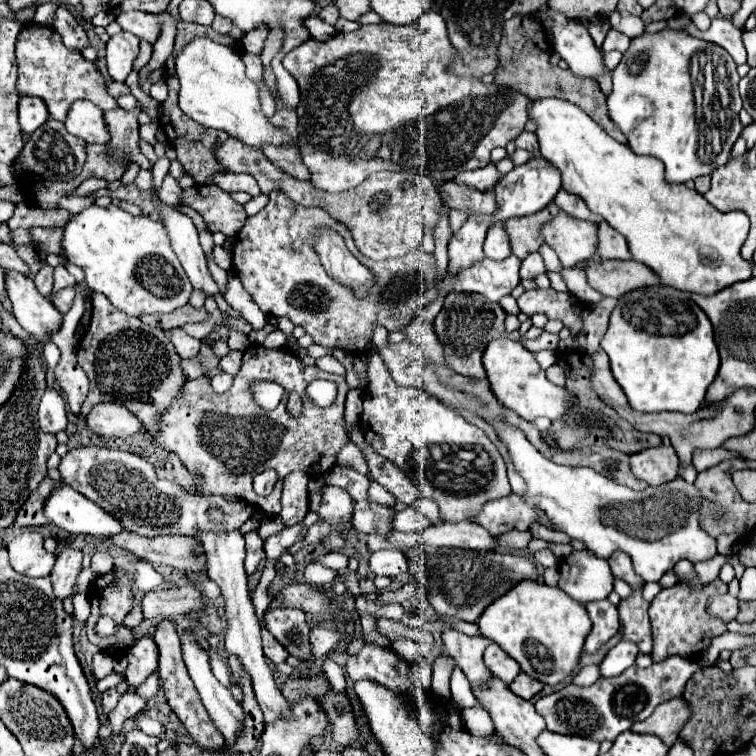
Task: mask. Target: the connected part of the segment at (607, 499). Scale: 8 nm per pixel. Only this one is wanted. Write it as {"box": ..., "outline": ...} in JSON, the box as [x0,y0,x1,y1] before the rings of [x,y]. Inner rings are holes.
{"box":[469,402,717,582],"outline":[[[485,402],[477,404],[477,412],[495,428],[499,442],[509,454],[509,462],[515,466],[517,474],[523,476],[527,490],[525,494],[511,492],[509,496],[485,502],[477,514],[469,516],[469,522],[483,526],[491,534],[503,534],[513,528],[527,530],[531,524],[541,522],[539,512],[543,512],[553,530],[581,540],[587,550],[601,558],[609,558],[615,550],[627,552],[633,560],[635,572],[645,582],[659,582],[661,576],[683,558],[701,562],[717,554],[715,540],[699,528],[699,492],[683,478],[635,492],[591,468],[569,468],[547,460],[517,426],[511,426],[501,414],[491,416]],[[641,502],[643,516],[639,514]]]}

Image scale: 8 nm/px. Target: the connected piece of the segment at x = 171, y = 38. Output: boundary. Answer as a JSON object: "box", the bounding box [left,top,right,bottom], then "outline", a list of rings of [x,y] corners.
{"box":[139,12,175,92],"outline":[[[167,12],[163,14],[165,16],[165,24],[161,28],[161,34],[157,38],[157,42],[153,44],[153,56],[151,56],[151,62],[147,66],[143,67],[139,74],[139,84],[145,92],[149,92],[152,84],[149,84],[149,74],[155,70],[155,68],[161,68],[165,66],[165,60],[171,56],[173,52],[173,42],[175,42],[175,18],[171,18]]]}

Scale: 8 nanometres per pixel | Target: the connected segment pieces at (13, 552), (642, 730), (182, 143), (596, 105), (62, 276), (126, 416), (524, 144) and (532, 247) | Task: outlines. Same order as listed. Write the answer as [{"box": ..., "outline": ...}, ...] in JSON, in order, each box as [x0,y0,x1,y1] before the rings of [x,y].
[{"box":[7,530,55,578],"outline":[[[35,530],[17,534],[9,542],[7,550],[9,550],[11,566],[21,574],[37,578],[37,576],[47,576],[53,570],[55,554],[45,550],[43,536]]]},{"box":[631,698,691,746],"outline":[[[673,698],[673,700],[659,704],[647,720],[635,722],[631,726],[631,730],[637,734],[653,734],[653,736],[661,738],[667,746],[671,746],[677,740],[683,724],[689,720],[689,716],[691,716],[691,710],[685,704],[685,700]]]},{"box":[159,72,225,186],"outline":[[[169,72],[165,82],[169,86],[169,96],[163,102],[163,112],[161,112],[161,118],[159,118],[159,128],[165,132],[167,140],[173,144],[173,148],[177,152],[177,160],[181,162],[181,166],[185,168],[185,172],[191,174],[197,184],[209,184],[211,186],[213,184],[213,176],[219,174],[219,172],[225,172],[225,168],[219,164],[219,160],[215,156],[215,152],[223,144],[225,136],[219,130],[205,128],[205,126],[189,120],[189,116],[185,116],[181,112],[181,108],[177,106],[177,92],[179,92],[177,78]]]},{"box":[495,16,627,144],"outline":[[[513,16],[511,20],[505,22],[503,38],[501,38],[501,44],[499,44],[499,74],[495,76],[495,82],[505,84],[505,86],[513,86],[513,88],[521,88],[521,92],[529,98],[555,96],[555,98],[567,100],[571,104],[577,104],[611,138],[627,144],[621,130],[609,120],[609,116],[605,112],[605,94],[601,92],[599,84],[597,82],[589,84],[587,80],[577,78],[573,72],[567,72],[567,70],[561,70],[561,68],[551,68],[551,64],[549,64],[551,46],[547,42],[545,32],[541,30],[541,24],[535,24],[535,22],[537,20],[533,16]]]},{"box":[55,268,75,292],"outline":[[[59,268],[55,272],[55,292],[59,292],[65,286],[75,286],[75,278],[65,268]]]},{"box":[85,402,143,438],"outline":[[[101,402],[85,416],[87,428],[103,438],[127,438],[137,434],[143,424],[117,402]]]},{"box":[515,132,539,152],"outline":[[[521,132],[521,134],[515,138],[515,146],[517,146],[517,148],[523,148],[523,150],[539,152],[539,142],[537,142],[537,136],[535,136],[533,132]]]},{"box":[505,204,559,258],"outline":[[[549,204],[547,208],[529,214],[529,216],[521,216],[521,218],[509,218],[505,222],[505,230],[509,234],[511,240],[511,254],[515,254],[517,258],[527,258],[531,252],[537,252],[537,248],[543,244],[541,240],[541,224],[549,222],[551,216],[555,216],[559,212],[559,208],[555,204]]]}]

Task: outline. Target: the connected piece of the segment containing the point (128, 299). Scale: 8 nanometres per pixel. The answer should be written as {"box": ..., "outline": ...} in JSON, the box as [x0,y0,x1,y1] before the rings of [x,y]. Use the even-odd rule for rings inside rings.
{"box":[61,204,193,318],"outline":[[[91,204],[89,208],[71,214],[67,224],[63,226],[61,246],[67,260],[83,268],[89,290],[103,292],[115,308],[135,318],[155,312],[173,312],[175,308],[187,304],[189,294],[193,290],[189,278],[185,276],[183,266],[179,264],[175,252],[169,246],[169,238],[165,236],[165,228],[161,228],[161,222],[155,222],[147,216],[131,216],[129,212],[121,210],[115,204],[109,204],[107,208]]]}

